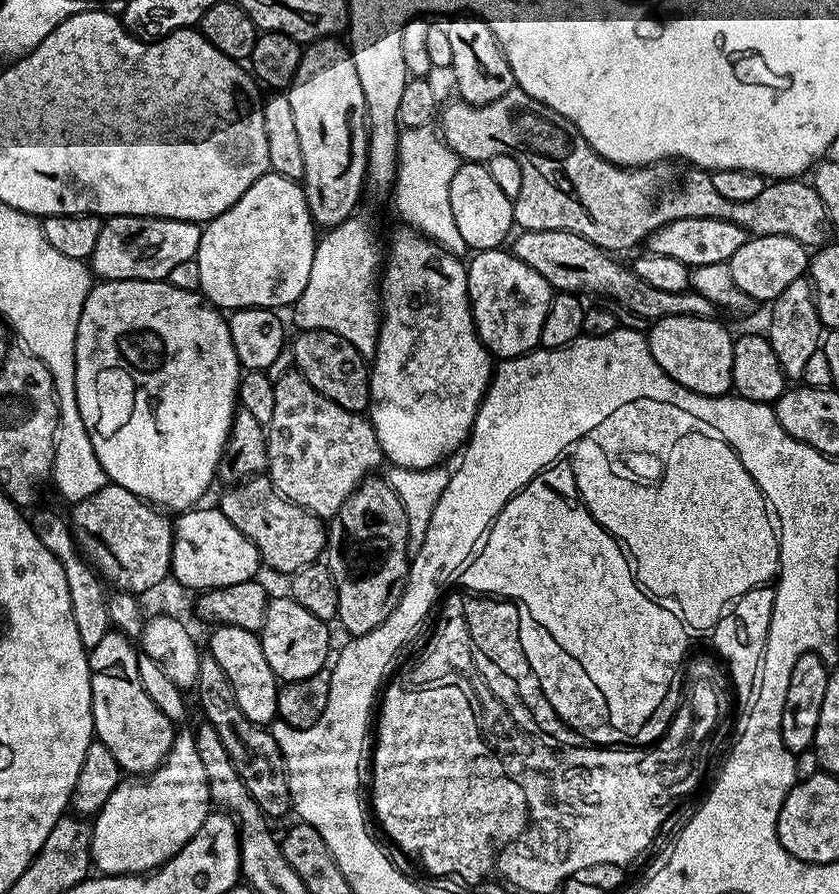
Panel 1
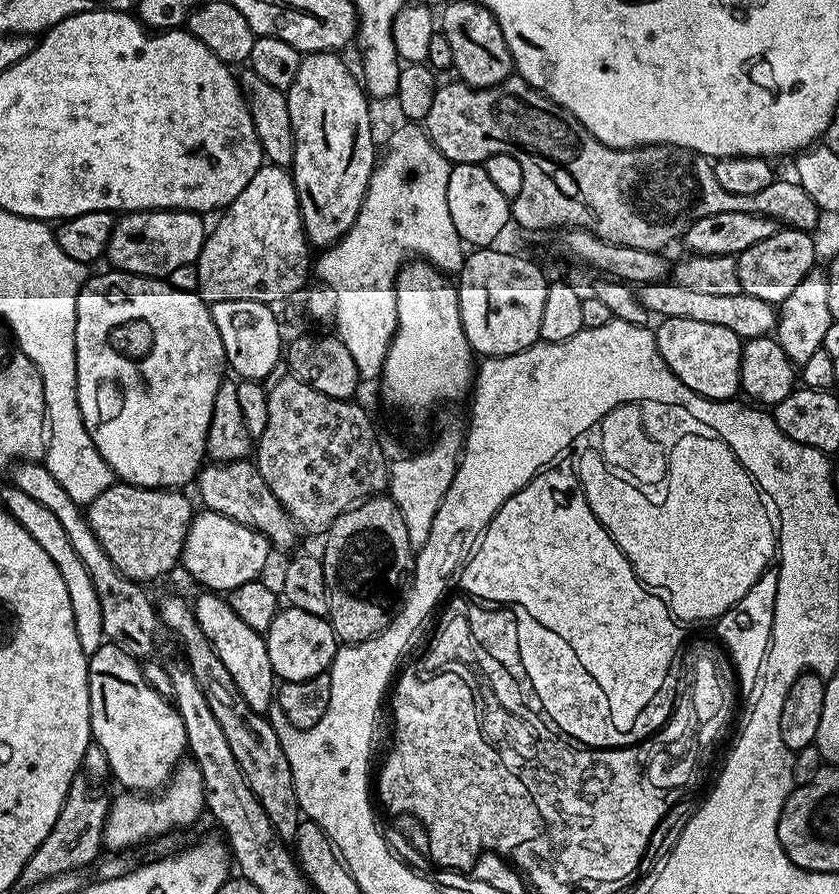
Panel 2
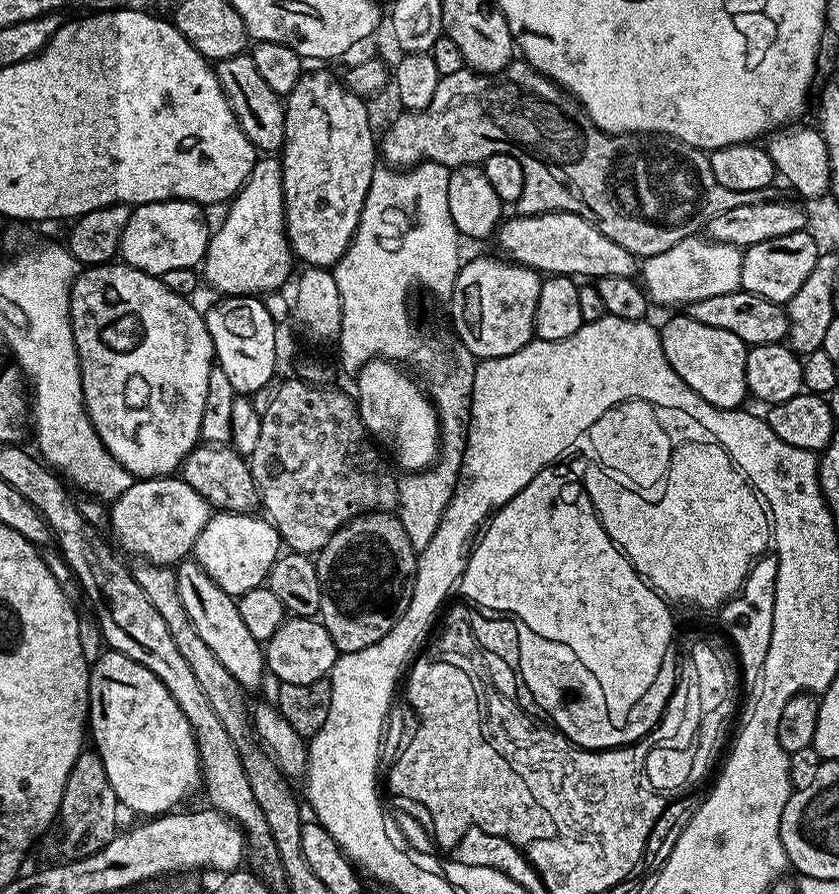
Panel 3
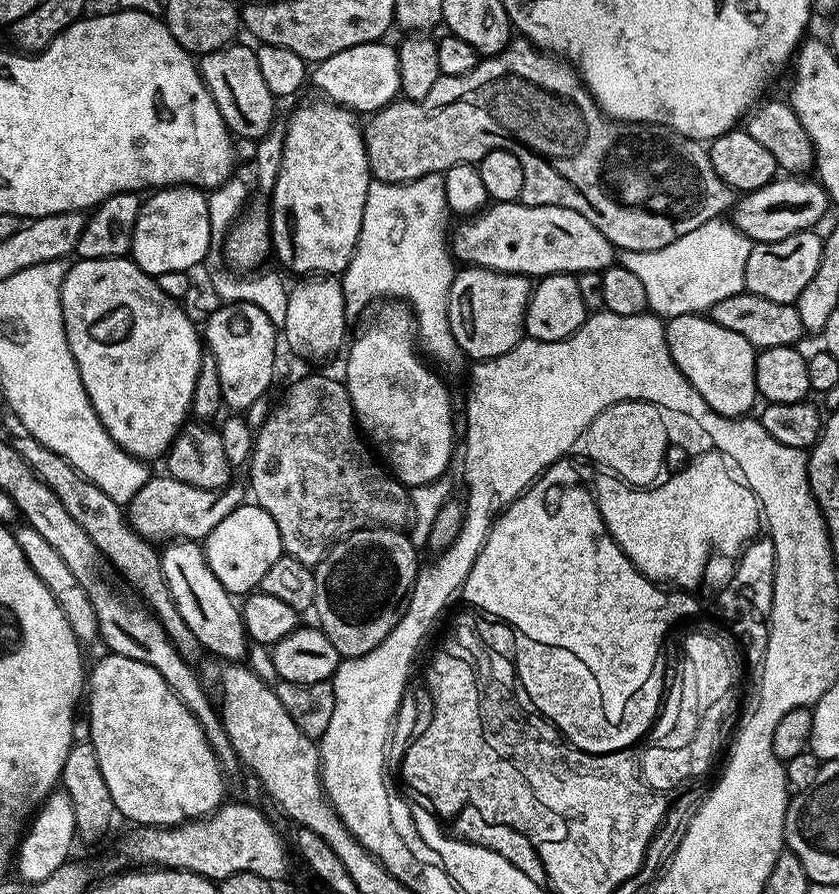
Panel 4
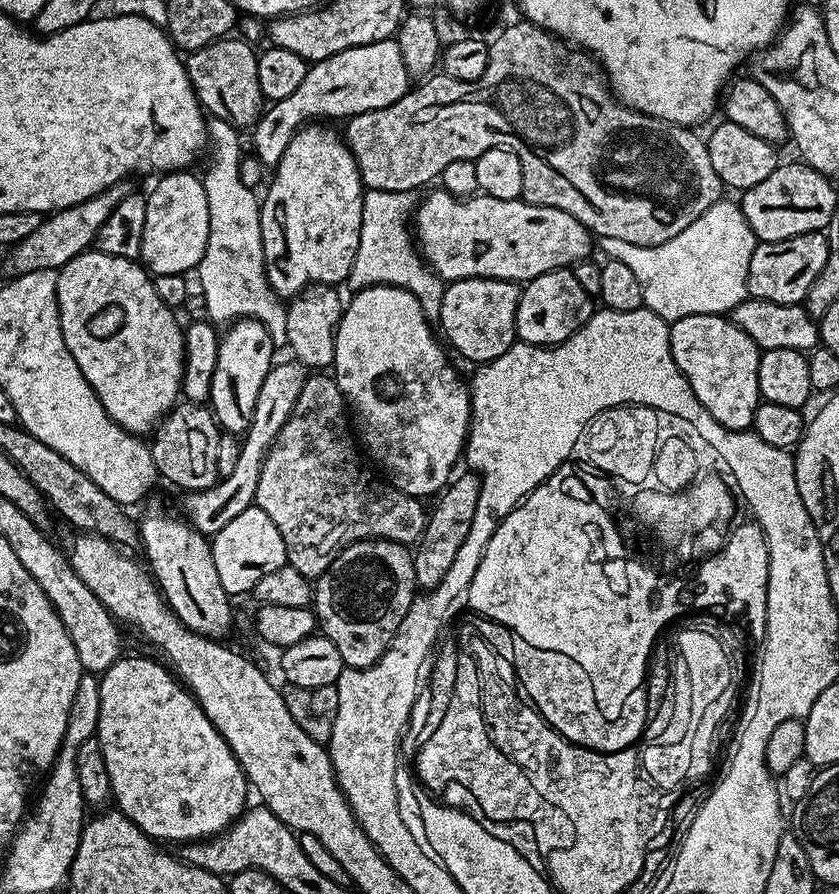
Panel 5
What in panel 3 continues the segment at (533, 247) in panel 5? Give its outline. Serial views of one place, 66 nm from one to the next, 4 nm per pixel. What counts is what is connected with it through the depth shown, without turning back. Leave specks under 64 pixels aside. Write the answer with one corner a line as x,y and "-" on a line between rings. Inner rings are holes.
543,212
537,216
513,215
513,220
505,219
498,229
500,248
505,257
514,264
524,264
534,268
541,274
555,274
573,278
599,278
613,276
614,278
635,277
638,272
637,257
632,255
626,246
618,246
618,242
610,242
602,230
598,230
586,218
569,212

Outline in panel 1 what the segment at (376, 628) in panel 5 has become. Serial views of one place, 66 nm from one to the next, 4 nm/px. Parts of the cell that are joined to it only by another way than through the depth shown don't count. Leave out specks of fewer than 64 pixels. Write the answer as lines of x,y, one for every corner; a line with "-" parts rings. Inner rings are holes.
376,479
361,482
326,528
326,563
338,590
336,620
349,637
370,634
374,626
382,626
394,614
408,581
406,510
387,479

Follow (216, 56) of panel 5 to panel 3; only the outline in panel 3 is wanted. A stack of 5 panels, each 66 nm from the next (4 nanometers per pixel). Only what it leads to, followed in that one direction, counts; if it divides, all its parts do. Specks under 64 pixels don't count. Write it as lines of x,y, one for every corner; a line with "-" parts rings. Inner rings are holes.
251,55
235,56
219,61
215,65
216,76
220,79
225,94
228,95
230,106
242,126
246,138
257,150
264,154
276,154
285,146
287,124
284,121
285,101
277,96
270,86
258,74
258,66
254,66

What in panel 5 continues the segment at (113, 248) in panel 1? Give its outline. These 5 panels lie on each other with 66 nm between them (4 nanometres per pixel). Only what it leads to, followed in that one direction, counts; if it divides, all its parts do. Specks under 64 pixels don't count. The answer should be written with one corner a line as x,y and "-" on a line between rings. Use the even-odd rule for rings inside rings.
192,170
165,172
146,196
146,226
142,230
142,246
140,260
143,267
153,277
162,274
178,274
184,276
191,273
200,264
202,254
206,254
206,238
210,238
210,206
206,203
204,181

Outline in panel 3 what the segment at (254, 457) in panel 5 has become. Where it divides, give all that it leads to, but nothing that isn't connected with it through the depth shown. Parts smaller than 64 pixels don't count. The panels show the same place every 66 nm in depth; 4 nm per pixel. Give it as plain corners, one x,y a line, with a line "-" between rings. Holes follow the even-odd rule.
173,474
137,479
117,500
111,501
106,524
112,527
111,539
121,553
140,556
136,558
149,564
175,566
191,553
198,534
202,534
213,514
208,500
202,498
194,486

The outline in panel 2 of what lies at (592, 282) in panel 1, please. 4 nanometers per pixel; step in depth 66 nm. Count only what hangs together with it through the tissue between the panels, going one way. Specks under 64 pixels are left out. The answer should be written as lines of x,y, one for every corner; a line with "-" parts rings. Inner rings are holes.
661,282
639,285
638,299
653,317
694,318
694,322
711,322
713,326
726,326
726,330
734,330
734,334
738,334
741,341
772,336
776,331
777,309
770,302
754,298
745,292
706,294
702,290
690,290
675,282

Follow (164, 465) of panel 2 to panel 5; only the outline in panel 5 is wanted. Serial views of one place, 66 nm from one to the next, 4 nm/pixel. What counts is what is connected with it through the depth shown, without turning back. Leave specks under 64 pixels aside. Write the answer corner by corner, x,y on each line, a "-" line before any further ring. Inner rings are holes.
89,250
78,254
78,258
70,258
70,262
66,262
66,266
62,266
57,271
56,277
58,278
56,297
58,298
62,338
70,350
74,362
78,362
78,370
82,370
86,382
96,391
98,402
102,402
106,414
110,414
110,418
118,427
124,428
133,434
151,433
156,425
176,407
182,396
182,385
184,383
184,328
182,324
176,321
177,313
168,308
166,302
162,302
162,298
158,298
158,290
153,277
135,260
127,260
126,258
118,258
114,254

